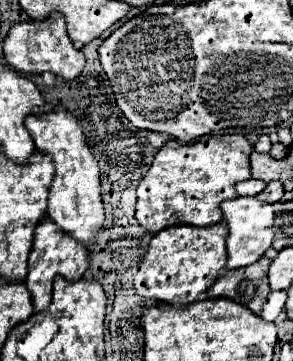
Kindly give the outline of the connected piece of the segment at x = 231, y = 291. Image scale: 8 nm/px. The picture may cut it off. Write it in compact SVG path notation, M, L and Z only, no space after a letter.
M263 256L257 264L225 272L207 292L207 298L229 298L237 304L247 306L251 312L261 314L261 308L267 300L269 282L267 282L267 268L271 260Z

